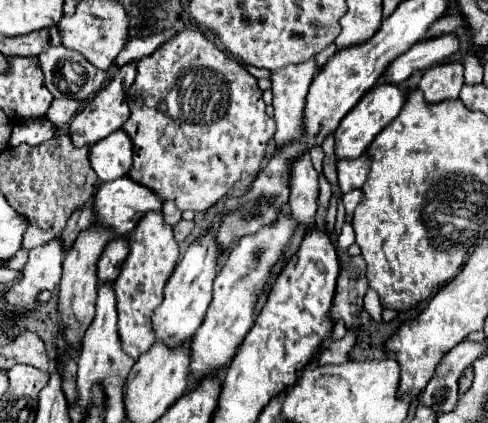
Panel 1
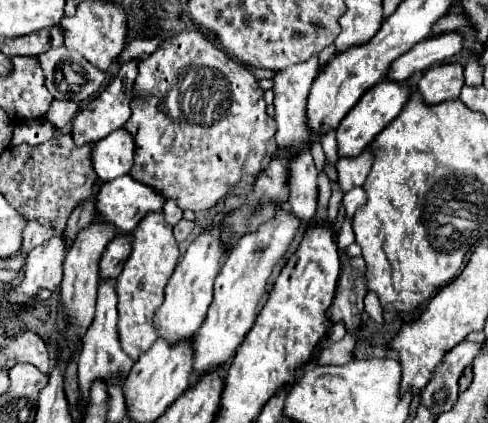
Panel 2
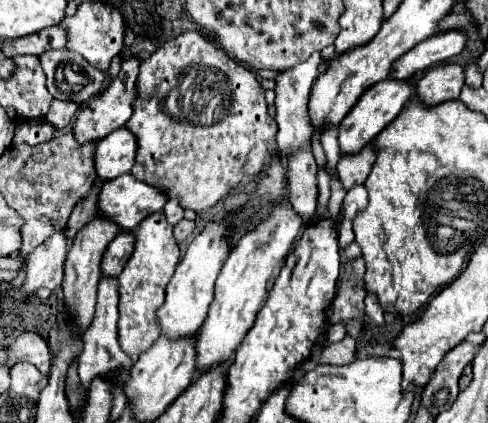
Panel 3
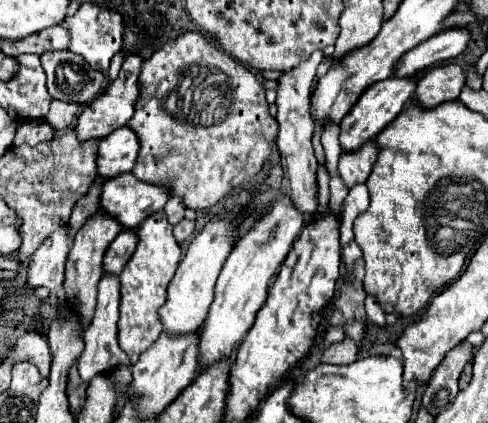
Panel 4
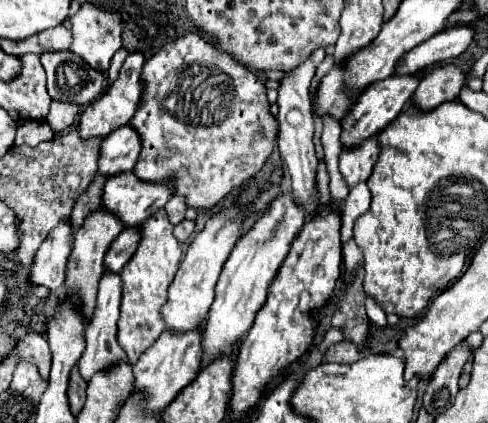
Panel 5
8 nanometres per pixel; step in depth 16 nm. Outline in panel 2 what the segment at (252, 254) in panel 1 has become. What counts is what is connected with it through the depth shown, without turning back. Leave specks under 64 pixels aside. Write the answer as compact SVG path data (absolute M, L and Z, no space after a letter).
M284 202L280 208L276 208L276 216L268 220L268 224L260 226L256 232L242 236L232 252L228 254L228 260L224 262L216 284L214 284L214 300L208 308L208 316L204 324L194 334L194 370L196 374L206 374L208 370L228 364L232 356L236 354L236 348L242 344L244 336L252 328L256 314L266 300L266 288L270 282L270 276L274 268L284 260L288 254L288 248L298 234L302 222L290 212L288 204Z

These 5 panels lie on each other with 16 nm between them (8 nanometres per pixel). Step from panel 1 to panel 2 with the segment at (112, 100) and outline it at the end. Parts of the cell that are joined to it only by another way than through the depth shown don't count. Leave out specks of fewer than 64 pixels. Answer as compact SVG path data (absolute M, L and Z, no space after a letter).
M132 58L132 60L128 60L128 62L122 64L118 76L108 84L106 90L102 90L94 100L90 100L80 110L80 114L72 122L72 134L74 134L76 144L82 146L86 142L98 142L98 140L106 138L110 132L122 128L128 122L128 118L132 116L130 102L134 98L134 82L136 82L136 76L138 76L138 60Z

